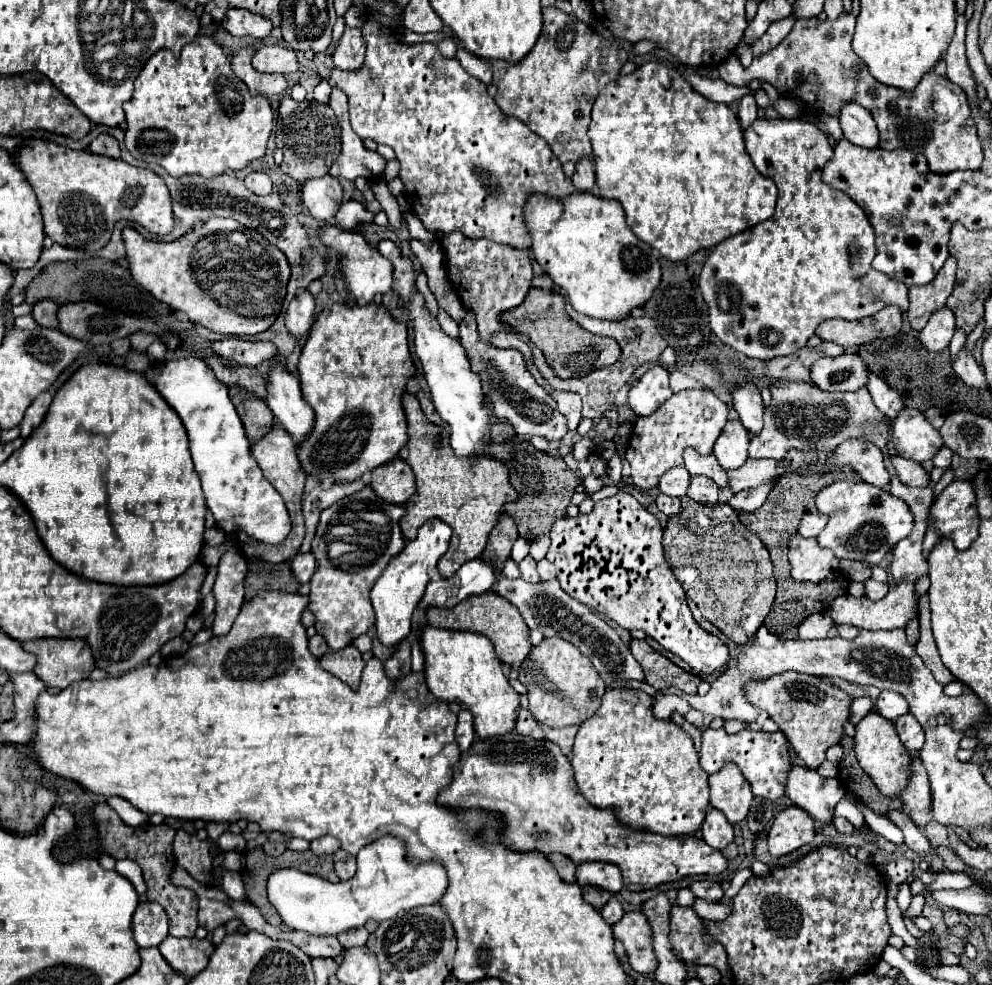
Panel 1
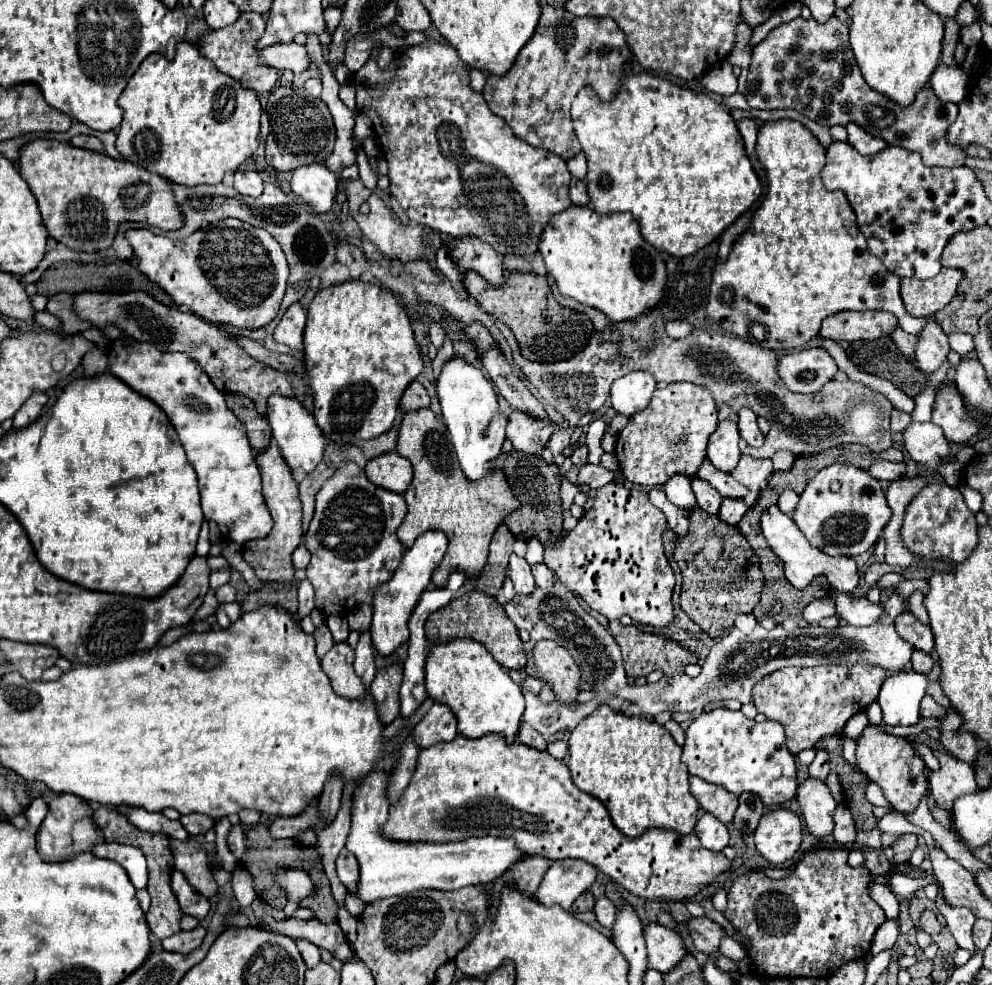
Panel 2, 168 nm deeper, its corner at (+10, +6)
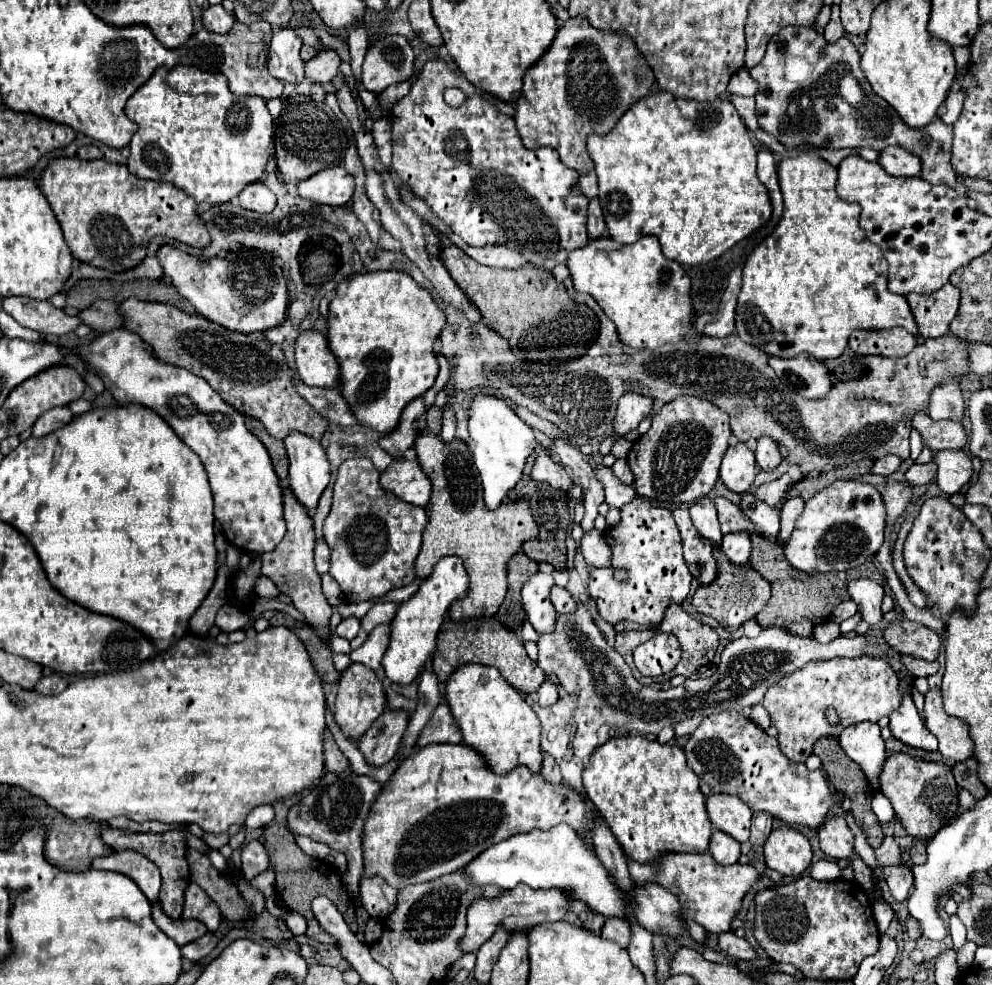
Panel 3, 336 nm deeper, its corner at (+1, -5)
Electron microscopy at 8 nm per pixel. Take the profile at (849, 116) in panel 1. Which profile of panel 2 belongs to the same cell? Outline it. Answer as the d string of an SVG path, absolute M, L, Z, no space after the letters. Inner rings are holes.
M848 124L848 142L860 152L860 154L874 154L874 152L882 152L888 144L884 140L876 140L872 134L868 134L866 130L862 130L856 124Z

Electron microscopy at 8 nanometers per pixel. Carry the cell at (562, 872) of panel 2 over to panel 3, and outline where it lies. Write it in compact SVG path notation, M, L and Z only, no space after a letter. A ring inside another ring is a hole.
M515 887L513 891L503 891L497 901L479 899L469 907L467 913L467 933L465 941L461 941L461 949L475 953L493 933L499 925L505 925L507 929L529 929L541 923L553 923L565 919L565 915L571 911L573 897L567 891L561 889L547 889L547 891L533 891L529 887Z

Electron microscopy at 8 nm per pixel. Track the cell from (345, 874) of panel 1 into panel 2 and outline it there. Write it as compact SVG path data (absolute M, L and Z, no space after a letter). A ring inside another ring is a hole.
M344 848L336 860L336 870L338 870L338 878L342 880L342 884L346 888L356 888L356 880L360 876L360 866L358 860Z

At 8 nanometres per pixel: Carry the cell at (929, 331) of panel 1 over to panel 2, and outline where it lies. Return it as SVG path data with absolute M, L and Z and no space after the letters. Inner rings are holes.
M932 320L924 332L920 332L918 336L918 346L916 346L916 364L924 374L934 374L942 362L946 360L950 352L948 346L948 338L942 332L940 324L936 324L936 320Z

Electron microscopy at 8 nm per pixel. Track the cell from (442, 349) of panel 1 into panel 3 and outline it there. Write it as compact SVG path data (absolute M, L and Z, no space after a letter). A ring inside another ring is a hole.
M477 393L473 397L469 405L469 447L489 509L495 509L507 497L507 491L521 479L525 459L533 453L535 445L537 441L531 427L515 415L505 399L489 393Z

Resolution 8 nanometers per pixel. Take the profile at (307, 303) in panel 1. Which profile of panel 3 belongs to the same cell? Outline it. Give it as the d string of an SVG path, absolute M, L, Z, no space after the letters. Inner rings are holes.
M309 329L301 331L295 341L295 361L297 375L315 387L337 387L339 367L327 349L327 339L323 333Z

